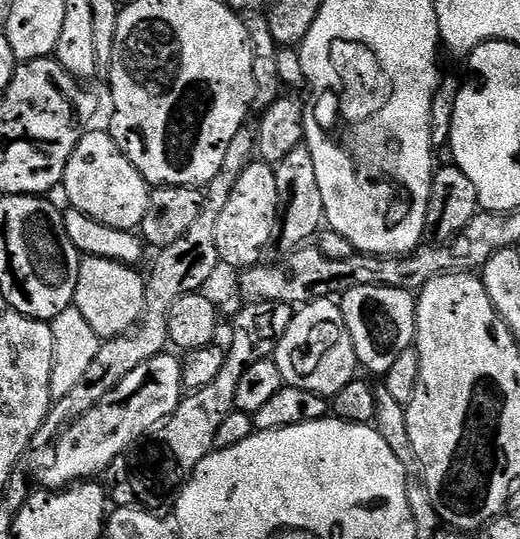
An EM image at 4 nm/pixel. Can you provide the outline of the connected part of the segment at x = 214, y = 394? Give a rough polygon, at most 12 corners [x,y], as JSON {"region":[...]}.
{"region":[[249,301],[223,369],[110,465],[117,507],[168,516],[270,358],[292,303]]}

